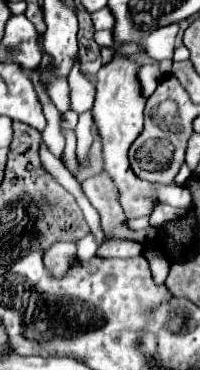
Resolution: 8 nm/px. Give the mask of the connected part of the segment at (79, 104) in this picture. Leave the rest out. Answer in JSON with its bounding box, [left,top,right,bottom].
[67,60,95,112]

